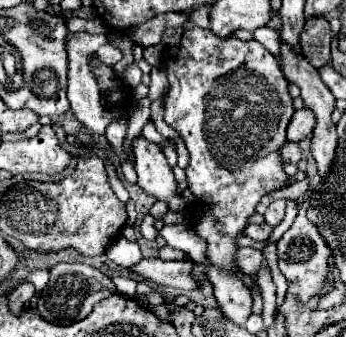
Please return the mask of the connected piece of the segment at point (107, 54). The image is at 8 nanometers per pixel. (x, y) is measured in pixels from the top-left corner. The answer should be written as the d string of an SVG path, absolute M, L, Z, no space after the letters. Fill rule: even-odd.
M106 43L101 48L99 48L96 55L104 64L108 64L108 66L114 66L123 57L122 52L112 46L110 43Z

